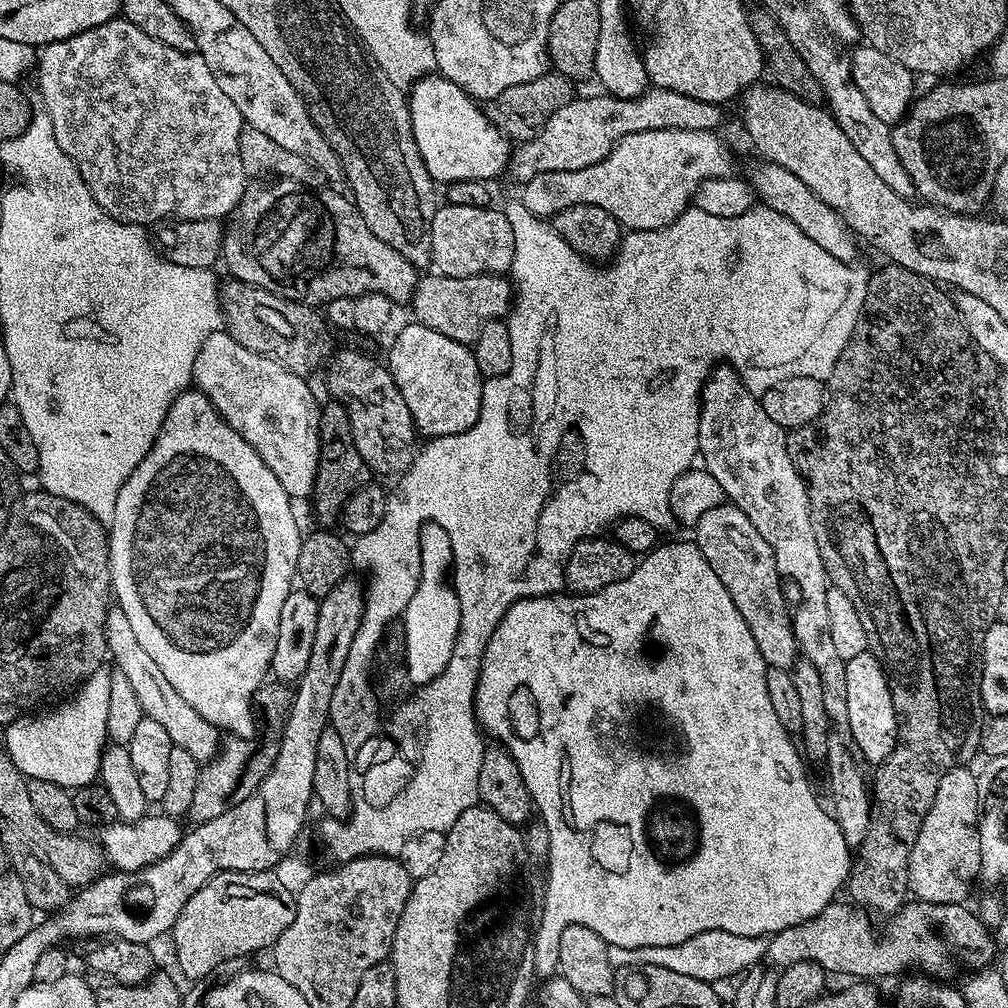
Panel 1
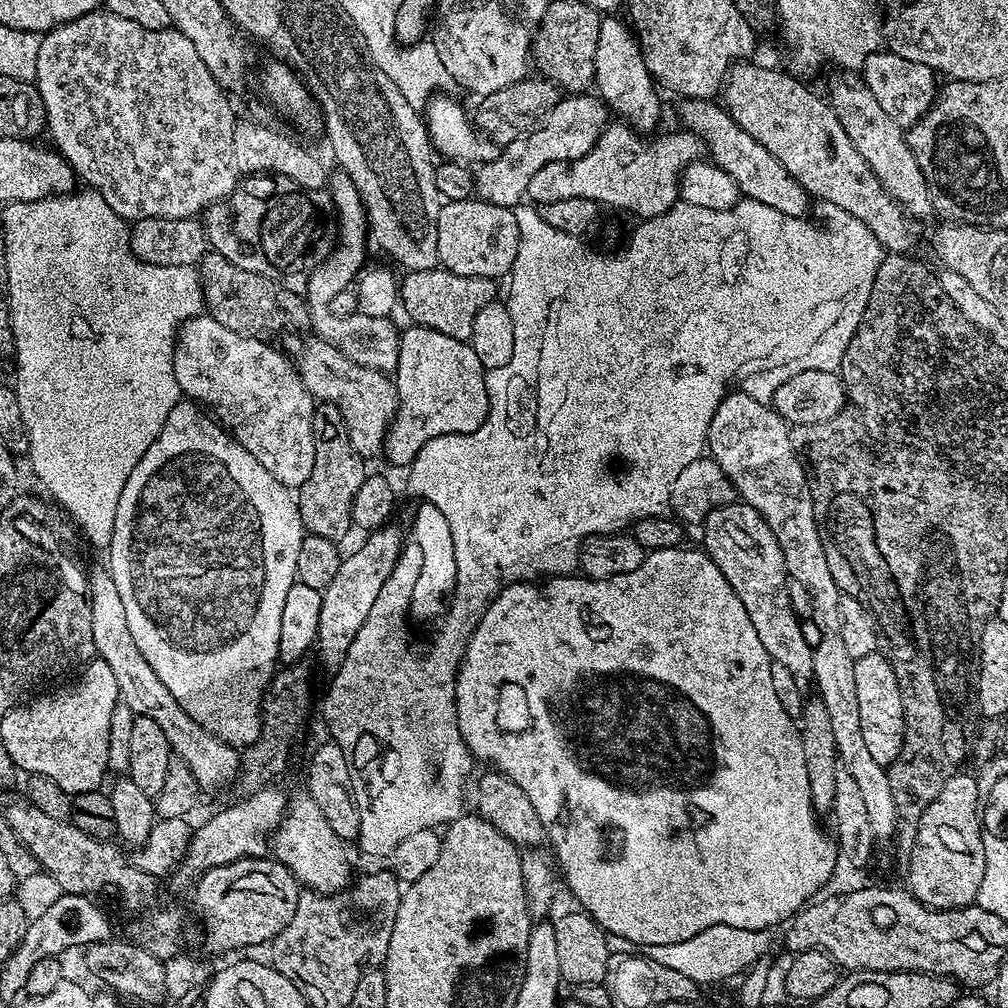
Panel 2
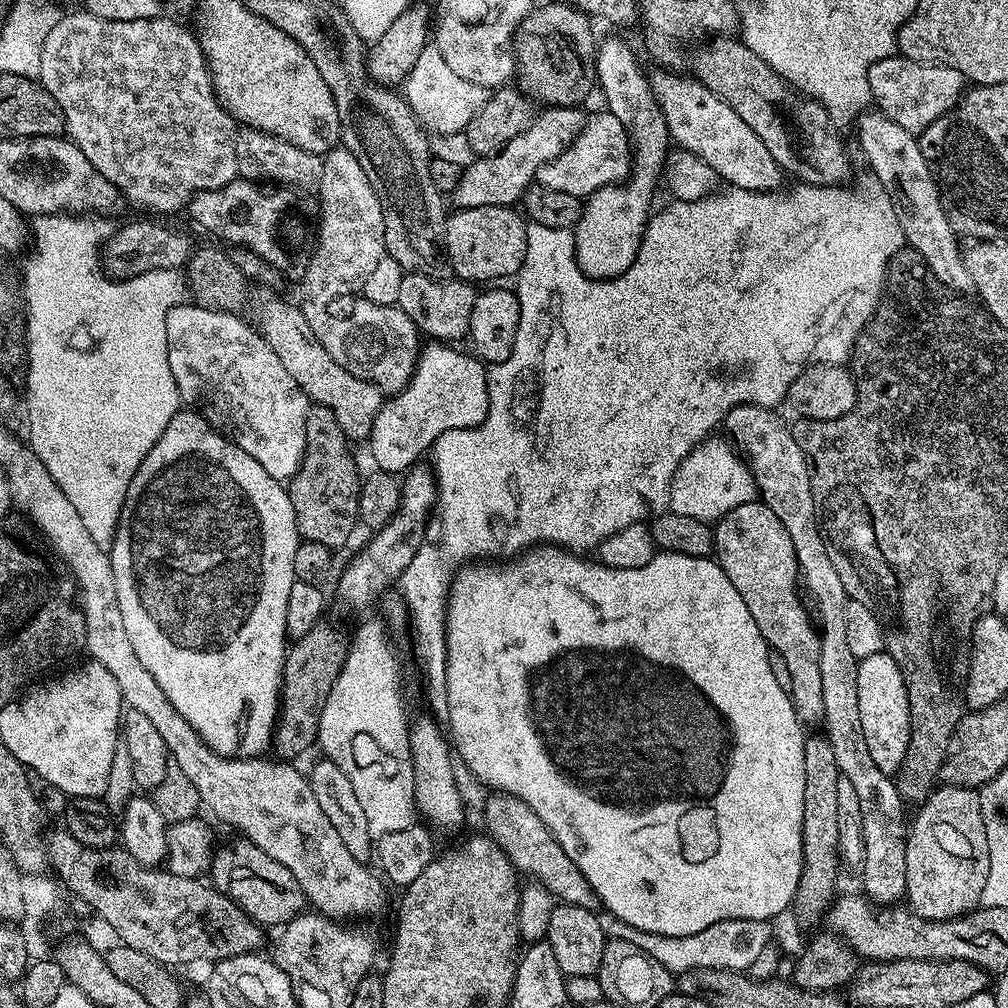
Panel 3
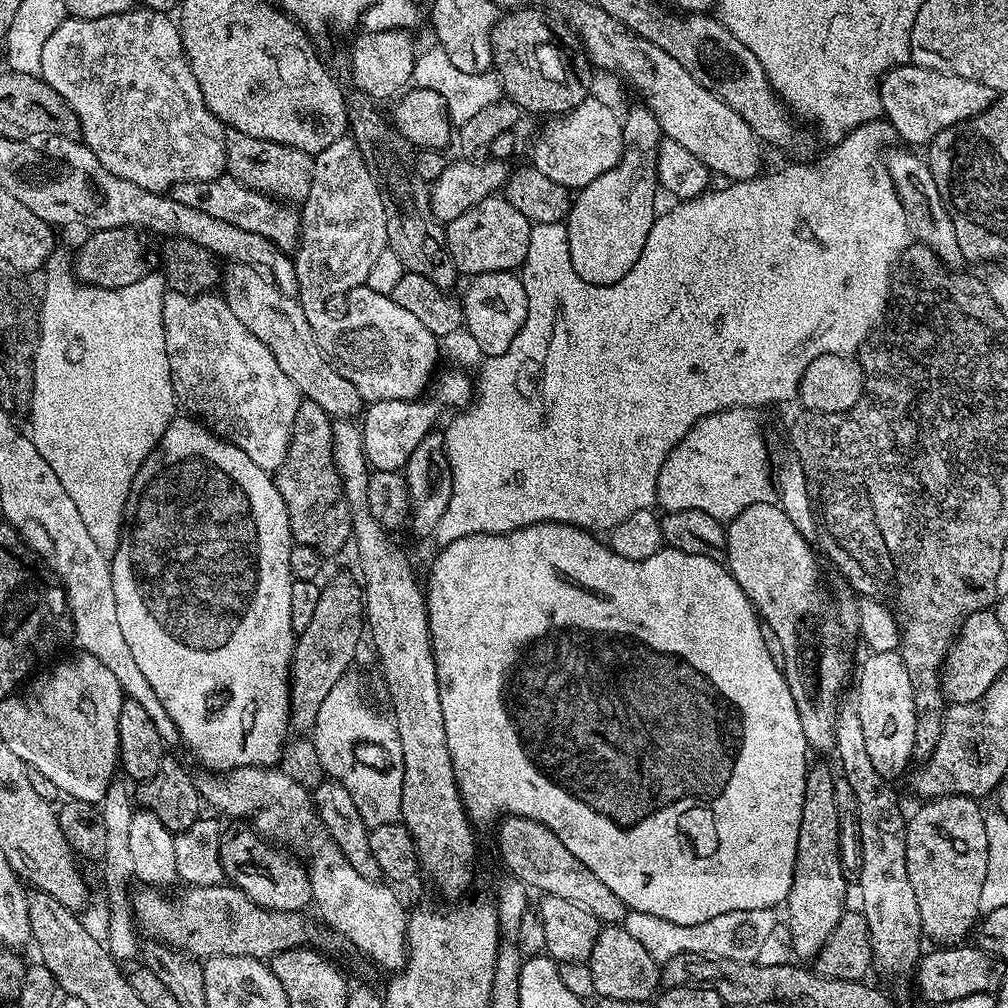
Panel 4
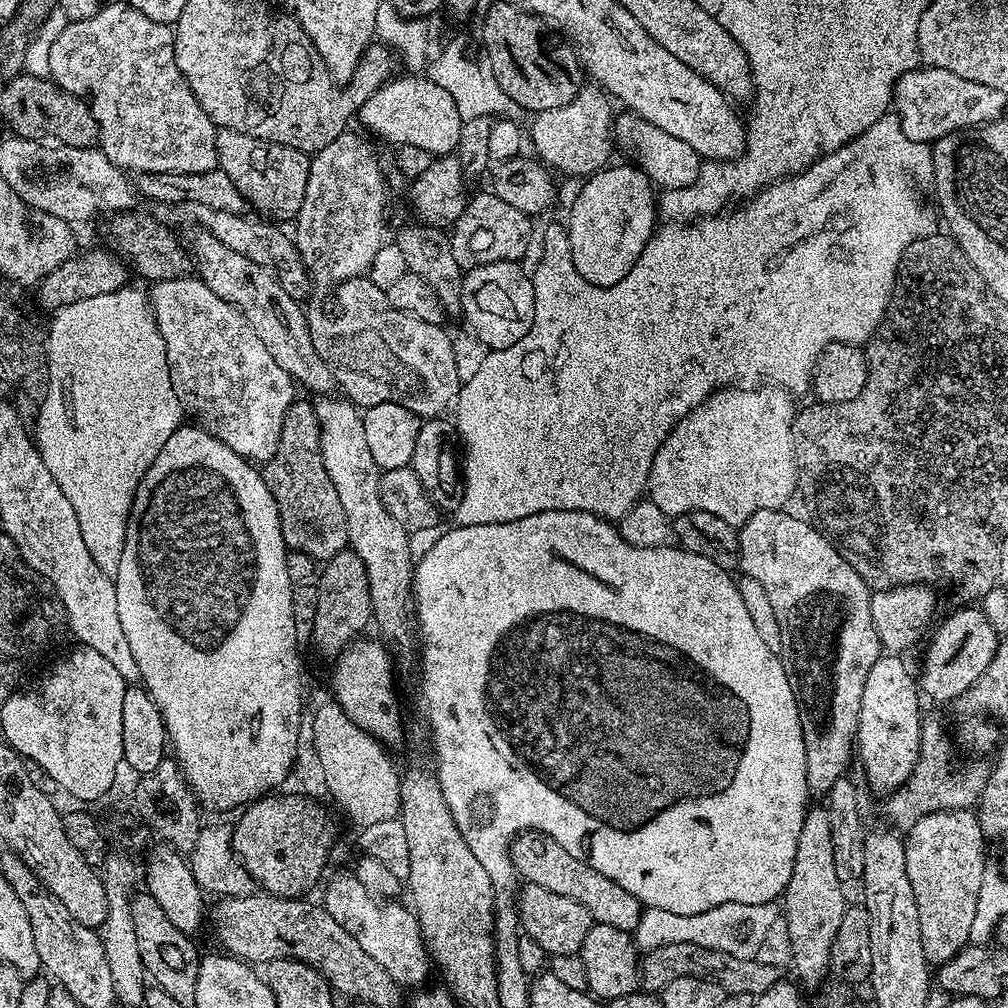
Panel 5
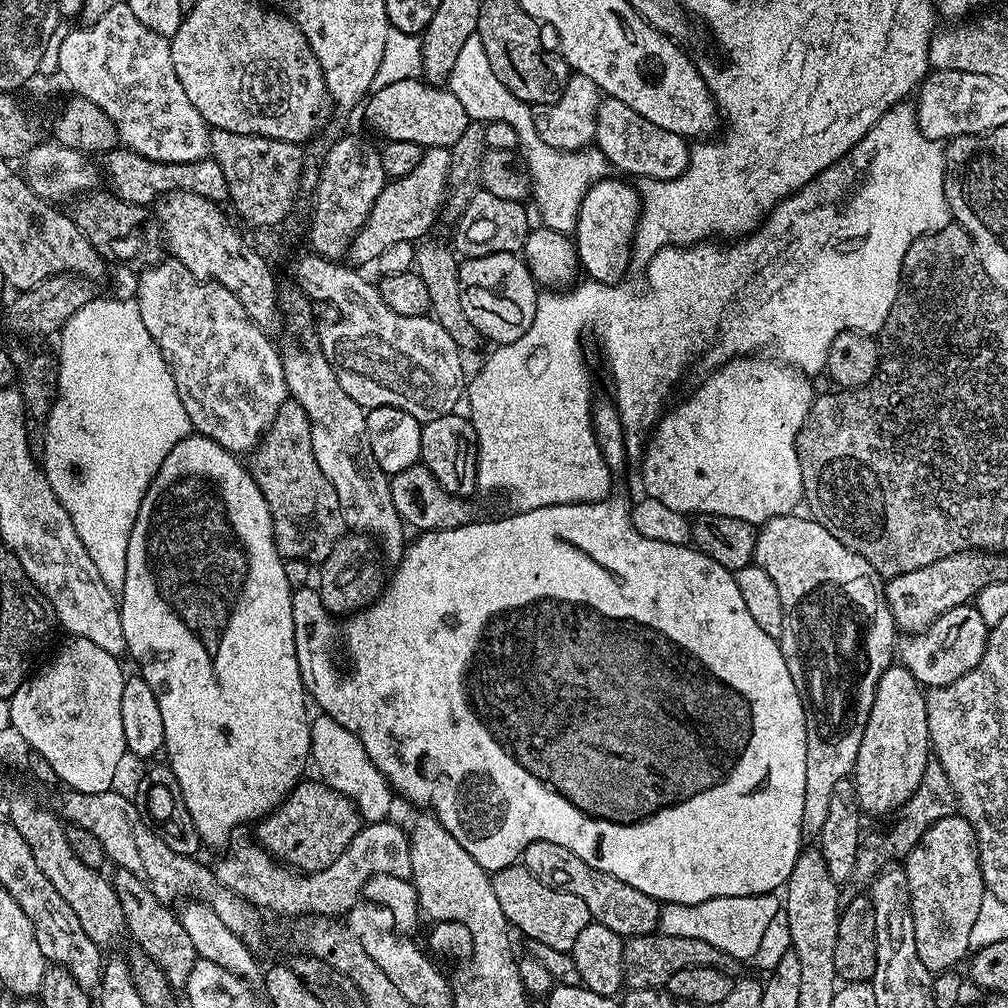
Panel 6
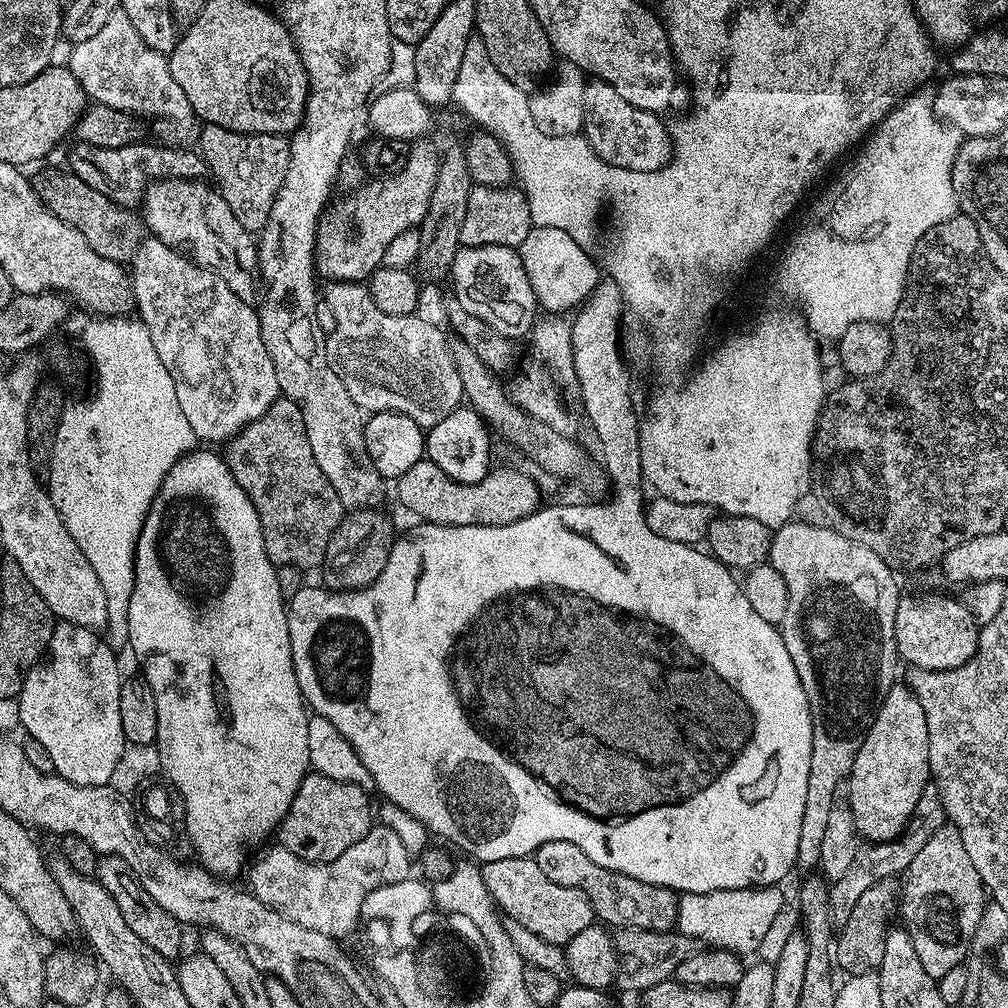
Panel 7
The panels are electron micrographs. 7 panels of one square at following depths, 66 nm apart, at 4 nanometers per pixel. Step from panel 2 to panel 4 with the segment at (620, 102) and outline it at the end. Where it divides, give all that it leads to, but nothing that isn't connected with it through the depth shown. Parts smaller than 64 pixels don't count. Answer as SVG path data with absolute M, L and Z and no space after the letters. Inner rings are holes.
M637 104L625 114L622 126L624 150L619 163L575 193L564 226L574 272L590 285L614 285L640 263L642 249L658 215L657 158L664 139L661 127L653 112L643 104Z

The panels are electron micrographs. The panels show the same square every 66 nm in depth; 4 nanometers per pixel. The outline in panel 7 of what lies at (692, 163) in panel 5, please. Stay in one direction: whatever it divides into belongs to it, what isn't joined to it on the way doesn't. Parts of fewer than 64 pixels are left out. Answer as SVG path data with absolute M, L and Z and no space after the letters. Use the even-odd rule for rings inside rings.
M595 78L588 80L586 98L584 99L584 126L582 135L594 154L602 158L610 166L622 166L626 170L662 170L672 161L672 136L668 133L668 124L657 113L638 110L638 106L630 106L614 86Z

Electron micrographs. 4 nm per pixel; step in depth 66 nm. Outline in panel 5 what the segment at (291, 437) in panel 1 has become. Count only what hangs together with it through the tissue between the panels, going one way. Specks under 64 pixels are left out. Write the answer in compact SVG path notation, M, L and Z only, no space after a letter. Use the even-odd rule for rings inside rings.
M195 275L158 280L151 288L152 313L158 322L162 342L166 342L170 382L185 413L199 427L214 434L214 438L226 442L230 450L244 459L266 462L274 458L274 450L278 450L278 442L282 438L282 426L288 416L288 407L298 392L292 376L286 374L278 362L274 362L270 350L266 350L262 338L254 334L244 315L230 302L218 298L218 294L214 294L214 290L210 290L210 286L206 286Z

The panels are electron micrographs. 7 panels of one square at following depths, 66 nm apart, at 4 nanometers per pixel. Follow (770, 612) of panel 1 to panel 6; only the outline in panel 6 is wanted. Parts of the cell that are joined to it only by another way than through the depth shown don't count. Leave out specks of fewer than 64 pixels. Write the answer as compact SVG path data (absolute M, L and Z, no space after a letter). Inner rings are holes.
M793 514L791 516L775 516L770 518L765 524L759 525L756 534L756 554L754 564L766 570L771 581L778 588L779 597L782 602L782 632L778 639L782 654L786 658L786 670L790 670L790 678L794 678L794 686L800 692L800 699L804 702L804 717L806 718L806 794L802 798L802 833L805 837L819 837L822 826L826 823L828 807L830 807L830 797L834 795L834 786L838 782L849 779L856 771L856 759L858 758L858 746L862 746L862 734L866 734L866 722L870 718L870 710L874 706L876 697L876 687L878 678L887 668L894 663L894 653L898 648L898 629L890 614L888 599L884 596L885 581L879 572L862 558L854 550L850 550L826 526L822 526L818 521L809 518L807 515Z

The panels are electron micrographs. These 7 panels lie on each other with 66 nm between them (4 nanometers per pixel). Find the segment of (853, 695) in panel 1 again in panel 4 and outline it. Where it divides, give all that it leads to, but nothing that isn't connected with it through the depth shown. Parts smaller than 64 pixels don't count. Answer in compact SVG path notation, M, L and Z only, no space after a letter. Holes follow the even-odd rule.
M899 651L894 652L874 652L865 655L864 665L860 668L860 693L854 697L854 703L858 714L862 718L862 734L866 738L866 750L870 754L870 762L874 762L874 770L878 770L878 774L882 774L884 779L892 782L895 776L900 776L908 768L908 763L914 760L914 742L916 741L916 707L914 706L914 690L910 686L910 673L906 671L906 662L902 662Z

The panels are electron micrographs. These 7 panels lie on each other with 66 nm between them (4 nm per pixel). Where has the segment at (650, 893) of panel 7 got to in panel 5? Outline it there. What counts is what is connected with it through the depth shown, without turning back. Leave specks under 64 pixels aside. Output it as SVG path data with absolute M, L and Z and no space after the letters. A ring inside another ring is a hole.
M522 832L512 842L514 866L521 881L546 886L546 890L554 890L554 894L562 894L562 898L574 898L592 915L597 924L614 926L614 930L635 933L642 905L630 890L622 890L618 882L606 878L606 874L598 874L594 866L590 866L582 858L574 858L566 846L554 842L541 832Z

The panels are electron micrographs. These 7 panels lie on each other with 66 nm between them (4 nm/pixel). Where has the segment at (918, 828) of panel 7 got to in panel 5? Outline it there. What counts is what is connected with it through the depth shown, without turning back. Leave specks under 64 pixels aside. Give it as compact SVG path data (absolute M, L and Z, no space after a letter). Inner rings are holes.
M938 716L921 719L922 738L919 756L910 778L895 792L889 793L884 810L890 816L902 816L902 830L911 829L918 818L938 810L971 809L984 795L991 779L991 767L982 760L962 760L955 752L949 729Z

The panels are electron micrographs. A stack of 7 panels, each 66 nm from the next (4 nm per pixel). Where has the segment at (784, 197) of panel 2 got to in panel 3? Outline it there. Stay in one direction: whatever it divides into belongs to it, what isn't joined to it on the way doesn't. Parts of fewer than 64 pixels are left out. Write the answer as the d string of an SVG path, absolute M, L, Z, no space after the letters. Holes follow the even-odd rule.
M676 70L656 71L660 72L651 73L651 86L654 98L661 107L662 114L665 115L666 126L669 127L673 145L702 158L702 162L706 162L706 166L710 166L710 170L714 170L725 185L742 190L770 193L775 193L781 187L779 184L782 170L778 166L778 162L770 155L770 150L766 150L762 138L758 138L758 134L754 134L754 130L750 130L750 126L746 126L746 122L742 122L742 118L738 118L738 114L734 114L734 110L730 110L730 106L726 106L726 102L718 99L705 84L700 83L691 75L679 76L679 71Z

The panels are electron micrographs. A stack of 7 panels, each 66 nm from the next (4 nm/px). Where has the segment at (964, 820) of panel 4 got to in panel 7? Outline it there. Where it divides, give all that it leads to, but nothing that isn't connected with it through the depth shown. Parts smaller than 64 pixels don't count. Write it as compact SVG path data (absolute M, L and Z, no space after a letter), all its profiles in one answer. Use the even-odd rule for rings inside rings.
M940 828L910 862L898 900L899 915L904 915L902 927L910 934L926 974L940 981L954 966L969 959L974 930L978 930L985 903L985 886L978 878L978 870L974 870L974 862L970 862L970 854L966 854L960 829Z

